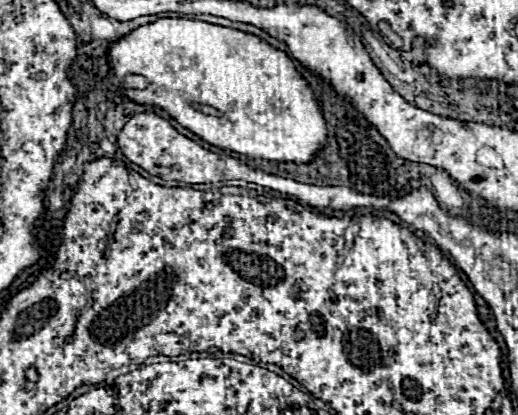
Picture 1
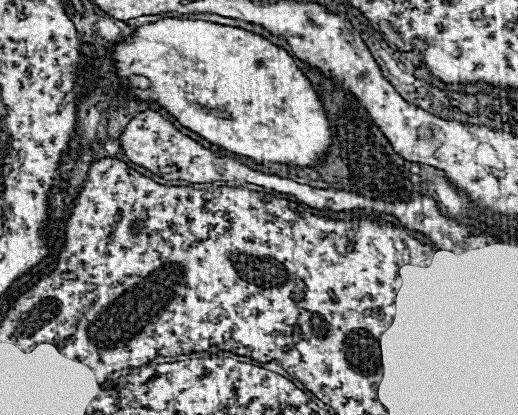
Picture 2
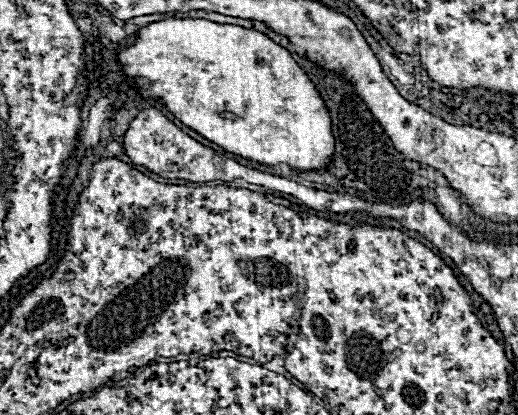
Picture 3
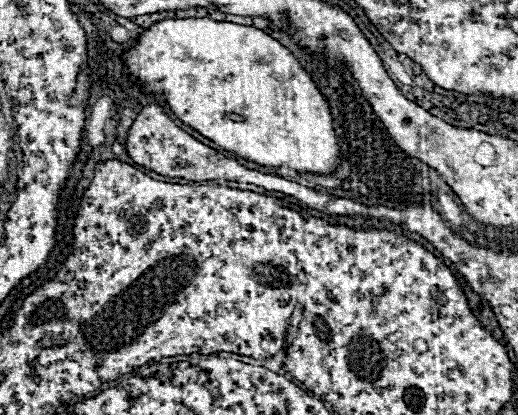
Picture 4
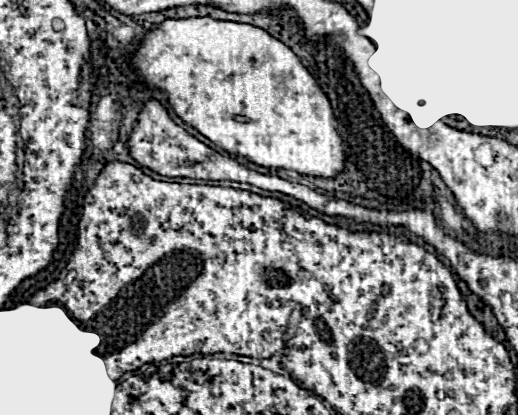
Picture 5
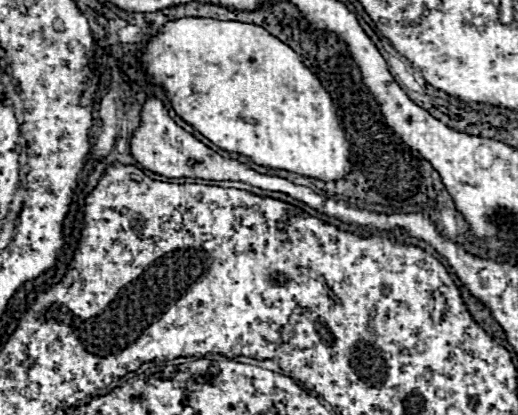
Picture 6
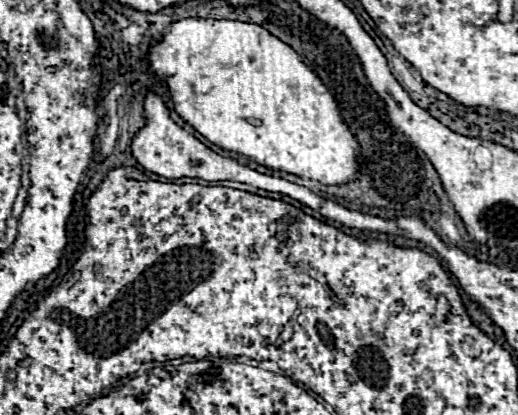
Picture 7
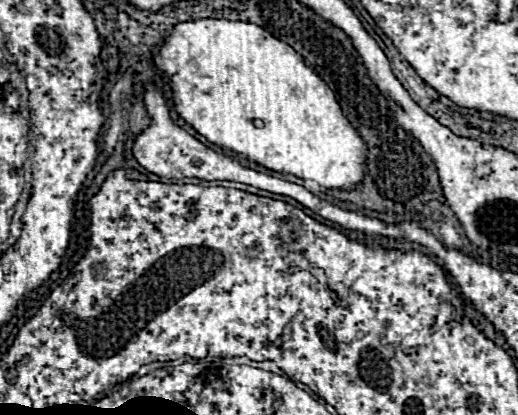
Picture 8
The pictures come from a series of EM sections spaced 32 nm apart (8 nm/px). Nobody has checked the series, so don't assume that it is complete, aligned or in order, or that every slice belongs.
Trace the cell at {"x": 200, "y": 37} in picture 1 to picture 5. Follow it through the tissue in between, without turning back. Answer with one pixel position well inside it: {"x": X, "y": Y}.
{"x": 213, "y": 70}

